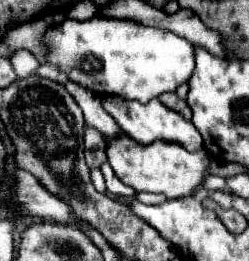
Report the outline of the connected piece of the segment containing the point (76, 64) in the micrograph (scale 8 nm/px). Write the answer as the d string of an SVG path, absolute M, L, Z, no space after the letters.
M94 16L78 22L66 18L46 34L50 44L48 62L66 70L68 78L96 94L112 94L124 100L150 102L164 92L174 92L190 80L196 46L164 28L144 26L134 20Z

